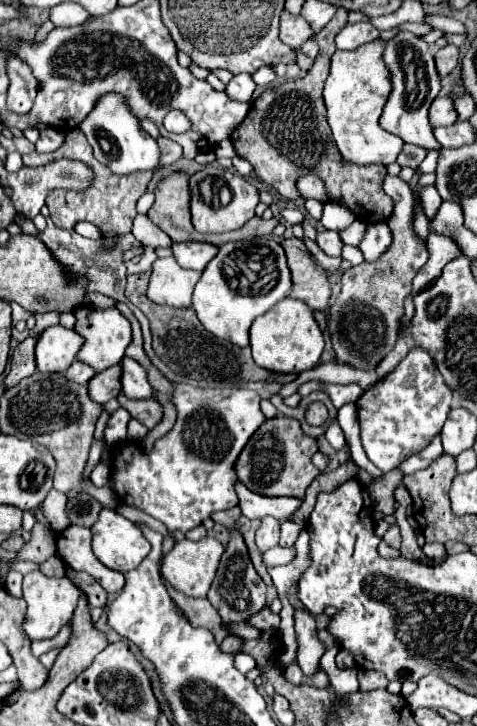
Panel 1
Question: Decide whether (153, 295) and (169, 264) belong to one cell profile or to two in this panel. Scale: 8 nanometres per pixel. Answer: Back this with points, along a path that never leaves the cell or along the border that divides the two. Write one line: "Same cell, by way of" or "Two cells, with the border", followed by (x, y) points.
Same cell, by way of (160, 280)

